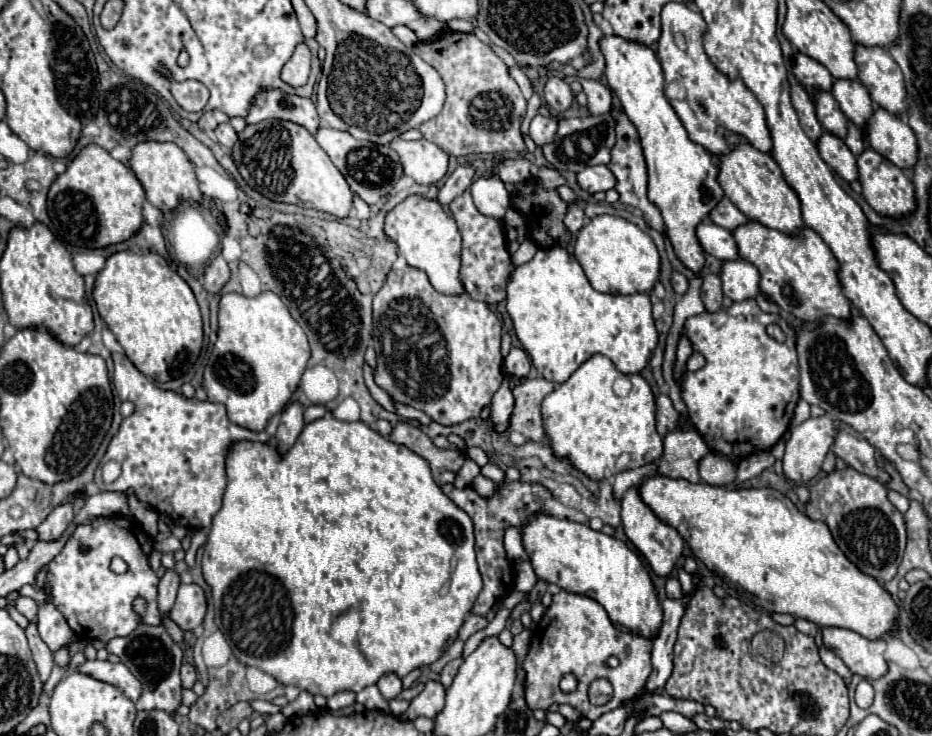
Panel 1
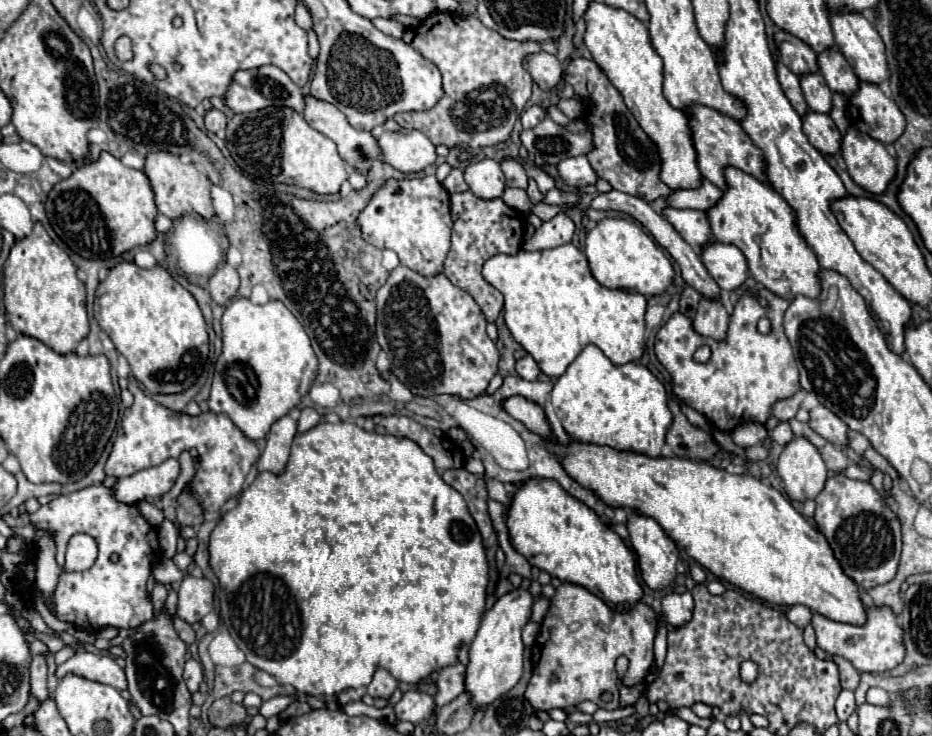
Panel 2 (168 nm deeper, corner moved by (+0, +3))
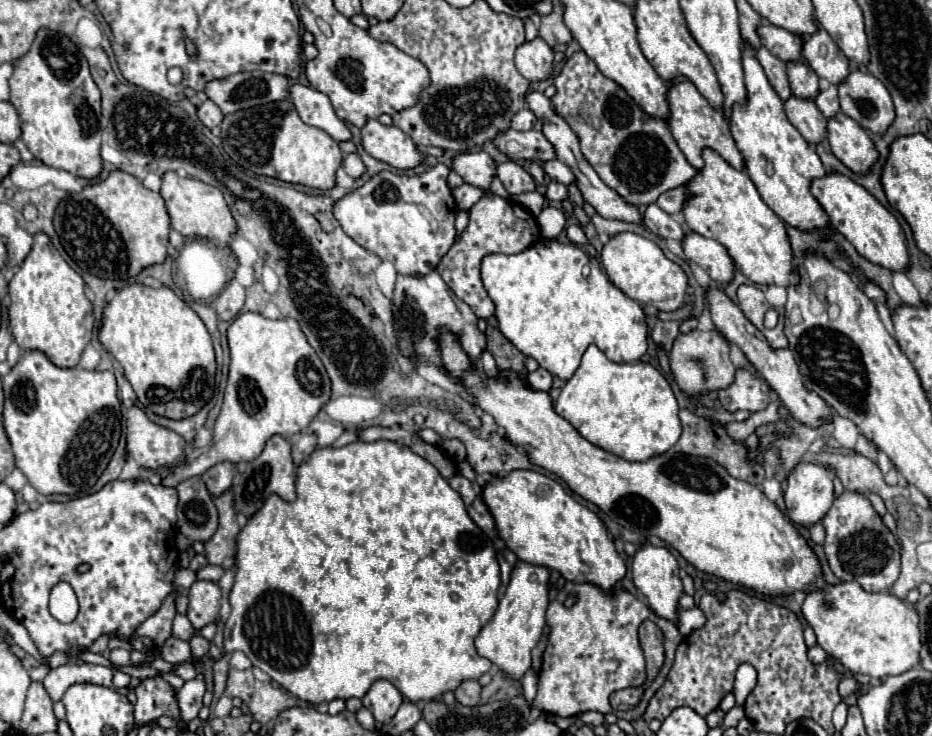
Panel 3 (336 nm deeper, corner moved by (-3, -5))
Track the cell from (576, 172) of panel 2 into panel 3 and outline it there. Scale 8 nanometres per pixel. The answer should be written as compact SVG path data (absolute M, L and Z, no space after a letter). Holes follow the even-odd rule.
M549 160L549 162L543 162L543 170L545 170L545 174L551 178L551 180L555 180L555 182L561 182L561 184L571 184L571 182L575 182L575 176L571 174L571 170L563 164L563 162L559 162L559 160Z

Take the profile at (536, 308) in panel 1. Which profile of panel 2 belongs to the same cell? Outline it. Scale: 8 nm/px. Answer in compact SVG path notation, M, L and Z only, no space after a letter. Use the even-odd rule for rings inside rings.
M562 244L558 248L550 250L520 250L514 256L492 256L486 260L482 268L482 276L504 294L504 320L508 330L512 332L512 338L536 360L542 374L550 378L558 378L566 372L566 368L572 364L572 360L582 352L584 346L594 344L598 346L614 366L622 366L628 362L640 360L644 352L644 338L646 338L646 298L638 292L626 292L626 290L612 290L606 286L600 286L594 276L590 274L588 260L582 250L578 250L574 244Z

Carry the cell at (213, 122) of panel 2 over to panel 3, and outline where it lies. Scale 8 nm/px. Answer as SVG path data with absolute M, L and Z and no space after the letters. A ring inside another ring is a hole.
M205 100L201 106L197 106L197 116L199 116L199 120L201 120L207 128L215 128L215 126L219 126L221 120L223 120L221 110L219 110L217 104L213 104L211 100Z

